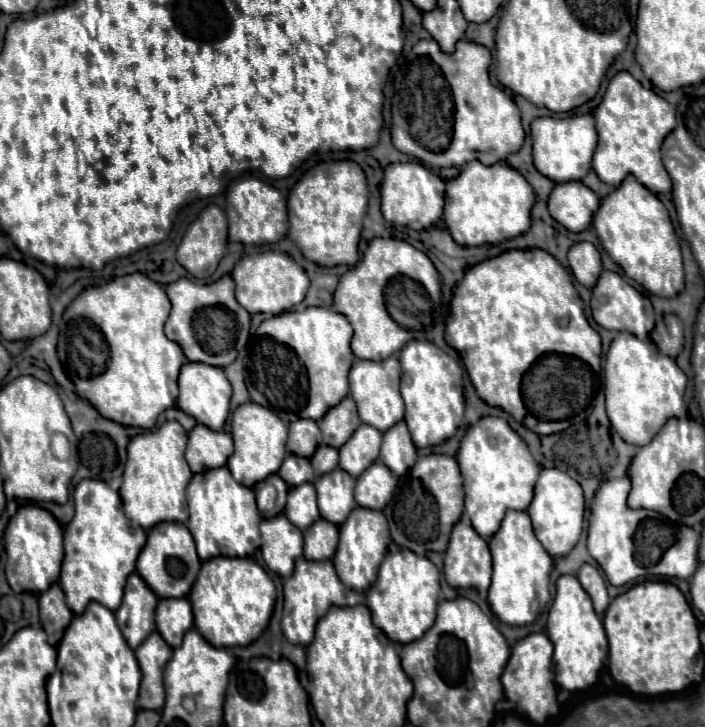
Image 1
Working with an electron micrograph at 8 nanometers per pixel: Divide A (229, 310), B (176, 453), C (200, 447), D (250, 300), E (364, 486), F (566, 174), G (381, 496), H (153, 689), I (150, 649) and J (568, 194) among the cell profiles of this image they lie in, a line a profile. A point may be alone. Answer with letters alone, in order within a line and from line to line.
A
B
C
D
E G
F
H I
J

